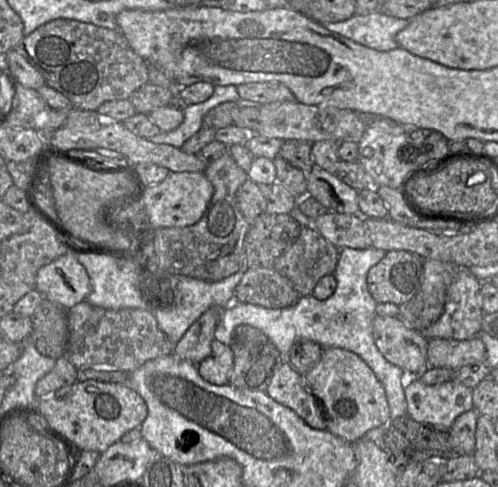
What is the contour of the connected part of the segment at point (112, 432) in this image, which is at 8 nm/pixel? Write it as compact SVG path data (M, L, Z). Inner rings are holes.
M91 379L75 381L52 394L46 394L36 404L45 421L69 439L77 450L99 453L120 441L127 431L141 426L148 413L142 396L124 383Z

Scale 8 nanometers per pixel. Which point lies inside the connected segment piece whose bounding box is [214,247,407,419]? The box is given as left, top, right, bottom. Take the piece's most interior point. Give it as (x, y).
(344, 320)

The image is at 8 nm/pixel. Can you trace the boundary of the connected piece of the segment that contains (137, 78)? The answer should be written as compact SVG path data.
M60 18L47 22L26 35L22 45L43 75L46 85L66 96L74 108L96 111L107 101L129 99L138 88L149 82L149 63L130 47L118 29Z

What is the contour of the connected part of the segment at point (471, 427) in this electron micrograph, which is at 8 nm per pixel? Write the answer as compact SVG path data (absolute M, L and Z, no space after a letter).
M475 409L460 415L449 429L450 448L456 455L473 455L476 447L476 426L479 414Z

